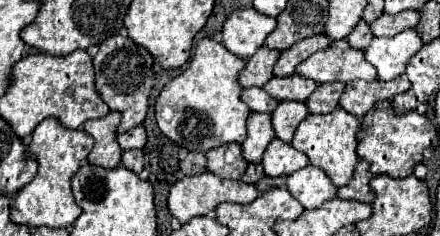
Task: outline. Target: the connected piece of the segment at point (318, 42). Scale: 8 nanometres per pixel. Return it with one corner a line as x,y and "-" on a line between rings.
311,36
311,38
299,40
295,46
291,46
291,48
287,48
287,50
281,52
279,60
275,62
273,74
275,76
295,74
295,66
297,64
301,64
303,60
307,60
311,54
315,54
319,50
325,50
329,44
331,44
331,40
323,38
323,36

